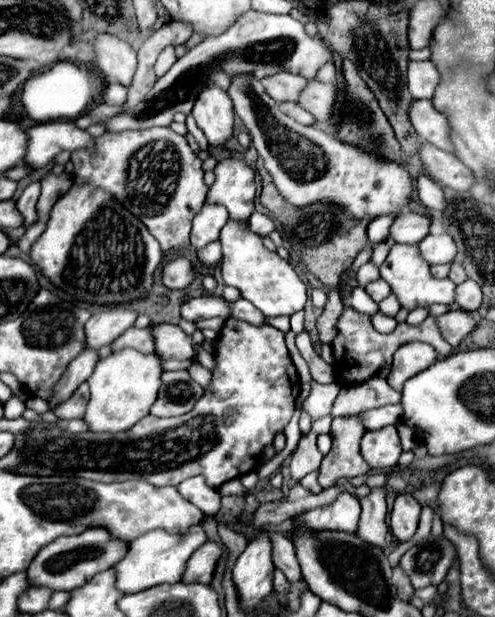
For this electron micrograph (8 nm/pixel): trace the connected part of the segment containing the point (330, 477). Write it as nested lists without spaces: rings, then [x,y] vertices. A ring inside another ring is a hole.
[[[357,416],[333,418],[333,426],[331,426],[333,448],[323,458],[319,468],[319,484],[323,488],[335,486],[339,478],[353,478],[369,472],[367,462],[363,460],[359,450],[359,442],[363,434],[365,428],[357,420]]]

